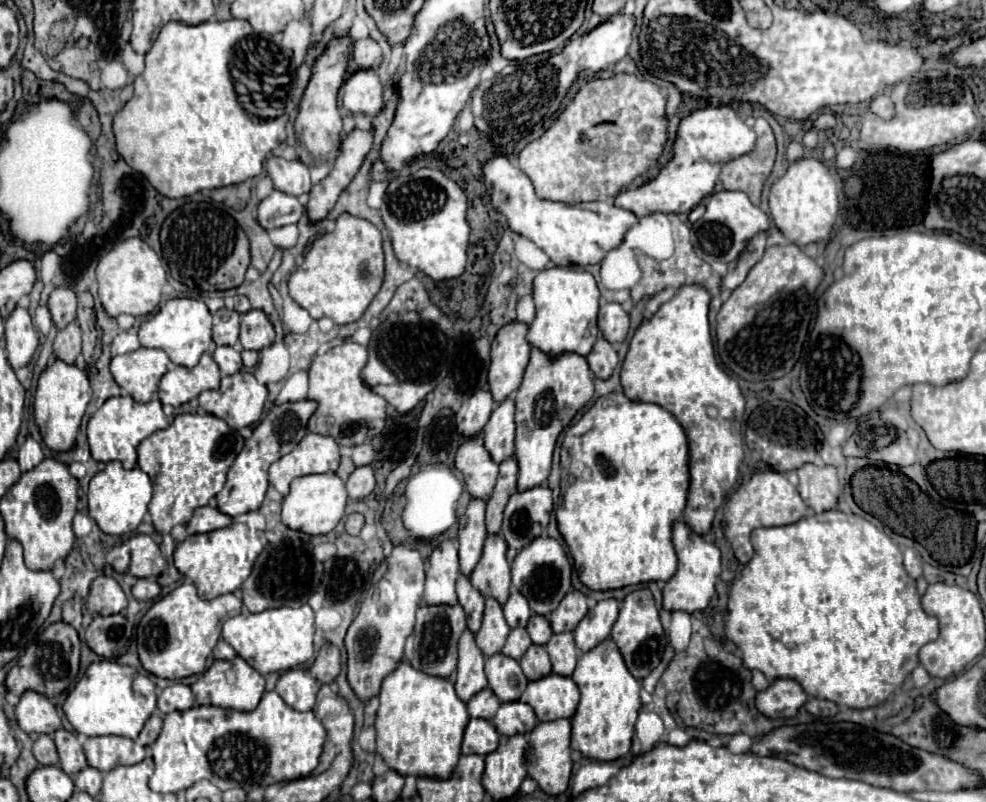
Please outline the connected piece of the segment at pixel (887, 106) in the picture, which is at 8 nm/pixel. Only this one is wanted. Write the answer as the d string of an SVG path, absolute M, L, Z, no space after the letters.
M879 94L877 98L873 98L871 102L871 112L875 112L877 116L881 116L883 120L889 120L893 116L893 102L887 94Z

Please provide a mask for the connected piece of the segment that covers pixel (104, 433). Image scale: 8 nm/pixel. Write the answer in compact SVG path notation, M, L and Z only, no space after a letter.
M117 396L109 398L89 420L87 424L87 436L89 436L89 446L91 446L91 456L97 462L113 462L119 460L123 468L131 470L137 466L135 460L135 450L141 440L151 436L157 430L163 430L169 426L169 420L165 412L161 410L161 402L157 398L139 404L131 396Z

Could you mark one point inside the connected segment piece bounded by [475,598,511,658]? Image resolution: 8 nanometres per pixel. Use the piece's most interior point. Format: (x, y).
(490, 639)

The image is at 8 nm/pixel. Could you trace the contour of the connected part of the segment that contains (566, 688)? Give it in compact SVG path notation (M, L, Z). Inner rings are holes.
M549 674L541 680L529 682L519 700L535 710L539 722L571 718L577 710L579 688L567 676Z

